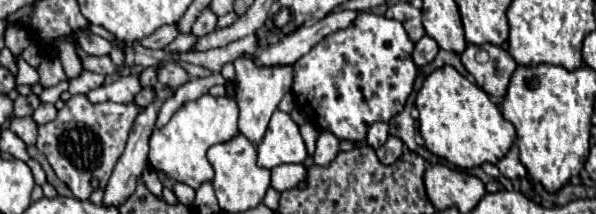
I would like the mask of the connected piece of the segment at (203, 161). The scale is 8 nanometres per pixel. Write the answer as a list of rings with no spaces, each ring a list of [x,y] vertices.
[[[204,94],[194,102],[186,102],[170,118],[170,122],[156,130],[150,138],[150,164],[168,174],[170,178],[184,182],[192,188],[198,188],[202,182],[212,180],[214,170],[206,158],[206,150],[214,144],[228,142],[238,134],[238,104],[228,96],[214,98]]]

